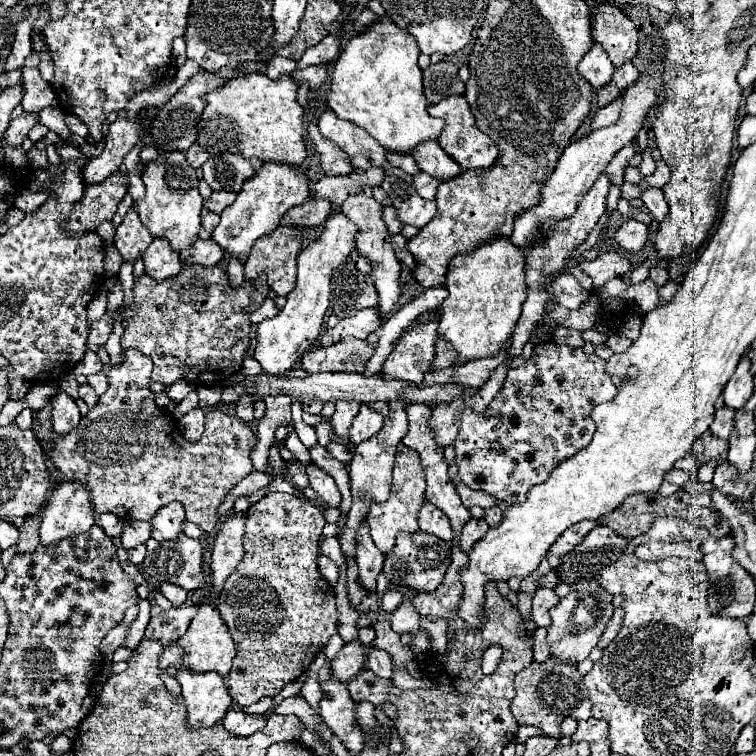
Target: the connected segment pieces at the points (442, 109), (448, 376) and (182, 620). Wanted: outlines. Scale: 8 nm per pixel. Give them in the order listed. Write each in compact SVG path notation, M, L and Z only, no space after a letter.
M465 96L445 98L443 102L433 104L433 106L429 108L429 114L435 116L435 118L443 118L443 120L445 120L445 128L443 128L441 136L437 138L437 144L439 144L463 170L469 170L469 168L489 168L489 166L495 164L495 158L497 158L495 142L475 126L475 118L473 118L473 114L471 114L471 108L469 108Z
M501 350L497 356L491 358L471 360L447 370L433 370L427 374L427 380L423 380L423 384L463 384L465 388L481 388L487 382L489 372L495 370L505 358L507 350Z
M153 604L151 608L151 622L145 630L145 638L153 638L157 642L161 642L163 646L179 640L179 636L183 636L183 632L187 632L187 626L191 622L191 618L195 616L199 604L195 606L179 606L179 608L171 608L171 610L161 610L157 604Z

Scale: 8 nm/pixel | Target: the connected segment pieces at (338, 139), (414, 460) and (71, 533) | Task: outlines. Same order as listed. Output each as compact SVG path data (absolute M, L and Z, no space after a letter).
M325 110L319 120L319 132L335 142L341 150L345 150L353 162L355 168L367 170L373 166L383 166L385 162L385 148L373 140L373 136L369 136L363 128L351 124L349 120L341 120L337 118L331 110Z
M403 444L397 446L395 468L393 468L393 486L389 492L389 500L383 504L371 504L371 512L367 514L367 524L371 528L371 538L375 546L385 554L393 548L399 532L417 532L417 514L423 504L423 466L419 464L419 454Z
M59 482L43 508L41 544L57 544L61 538L75 538L95 524L89 492L77 482Z

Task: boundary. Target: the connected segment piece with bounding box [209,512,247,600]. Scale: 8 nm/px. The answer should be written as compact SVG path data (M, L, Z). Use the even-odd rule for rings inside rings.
M235 512L221 524L221 530L213 544L213 556L211 556L213 584L211 584L209 600L213 600L221 592L227 576L235 570L235 566L243 558L245 516L247 516L247 512L243 512L243 514Z

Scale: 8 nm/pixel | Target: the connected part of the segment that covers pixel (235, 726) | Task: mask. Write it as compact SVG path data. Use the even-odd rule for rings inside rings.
M229 710L227 716L223 718L223 726L233 732L235 736L251 736L263 728L267 722L265 716L255 716L255 714L245 714L243 710Z

